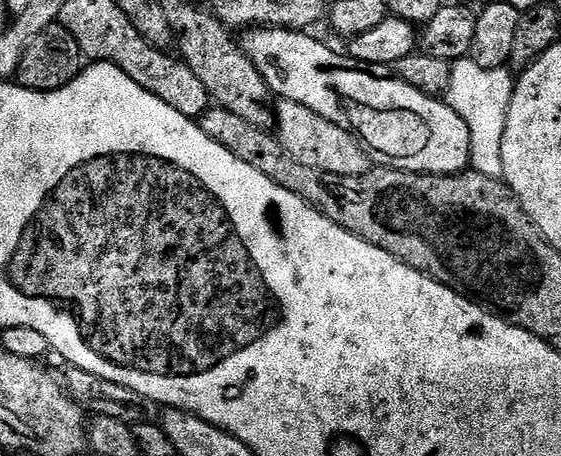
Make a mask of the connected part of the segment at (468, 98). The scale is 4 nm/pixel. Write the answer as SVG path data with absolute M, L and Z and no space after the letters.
M470 58L455 61L450 74L450 86L446 93L446 103L466 122L472 143L471 171L486 174L486 178L501 179L502 134L506 134L506 114L510 106L514 76L507 67L486 70Z

